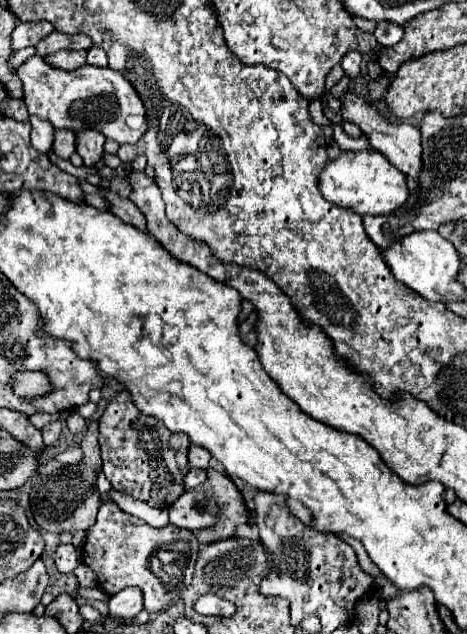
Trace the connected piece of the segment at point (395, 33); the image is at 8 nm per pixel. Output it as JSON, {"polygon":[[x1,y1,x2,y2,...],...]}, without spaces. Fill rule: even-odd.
{"polygon":[[378,22,376,26,376,40,380,46,394,46,404,34,404,28,390,22]]}

